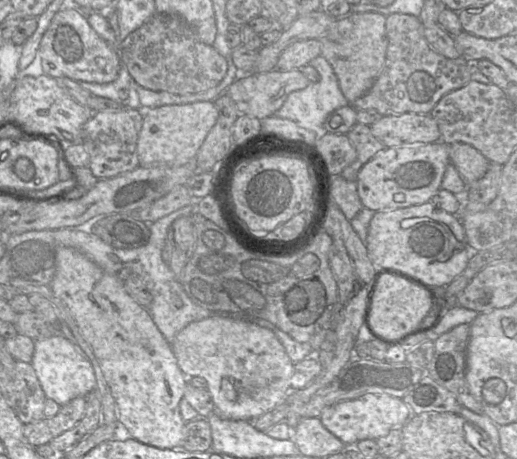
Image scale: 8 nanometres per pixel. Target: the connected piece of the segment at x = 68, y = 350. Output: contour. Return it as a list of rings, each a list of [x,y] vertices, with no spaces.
[[[61,334],[34,340],[34,353],[30,362],[48,399],[60,406],[79,396],[87,396],[96,388],[93,367],[88,358]]]

